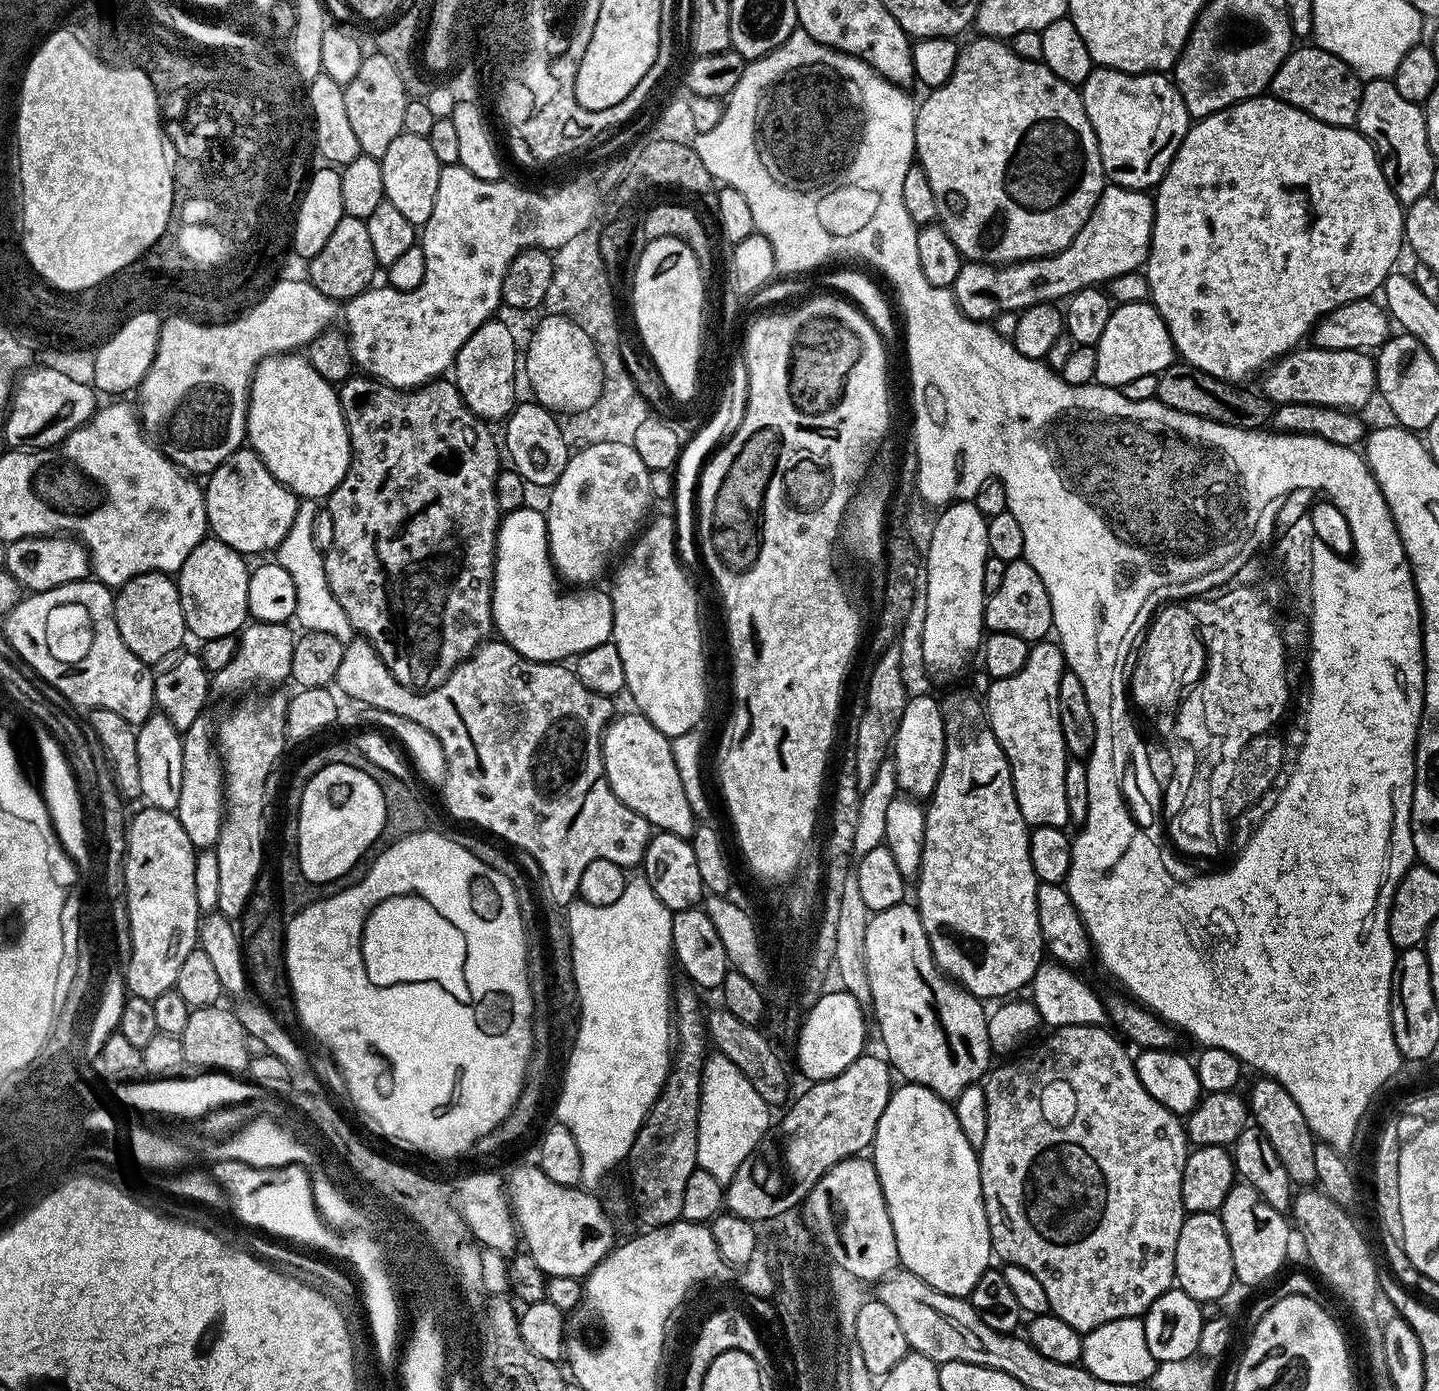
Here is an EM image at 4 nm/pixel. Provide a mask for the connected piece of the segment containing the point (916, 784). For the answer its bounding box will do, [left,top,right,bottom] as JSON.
[890,695,944,798]

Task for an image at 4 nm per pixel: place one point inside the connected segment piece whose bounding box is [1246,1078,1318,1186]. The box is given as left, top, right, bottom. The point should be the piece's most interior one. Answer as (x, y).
(1273, 1111)

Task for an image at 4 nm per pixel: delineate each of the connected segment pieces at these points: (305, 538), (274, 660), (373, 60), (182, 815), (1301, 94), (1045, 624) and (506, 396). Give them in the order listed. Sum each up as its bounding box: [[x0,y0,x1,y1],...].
[[276,498,356,644],[211,620,296,696],[344,51,410,157],[174,715,226,850],[1270,46,1362,128],[984,560,1053,642],[454,318,518,422]]

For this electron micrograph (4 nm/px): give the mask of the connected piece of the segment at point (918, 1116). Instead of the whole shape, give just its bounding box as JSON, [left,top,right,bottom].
[870,1082,994,1298]

